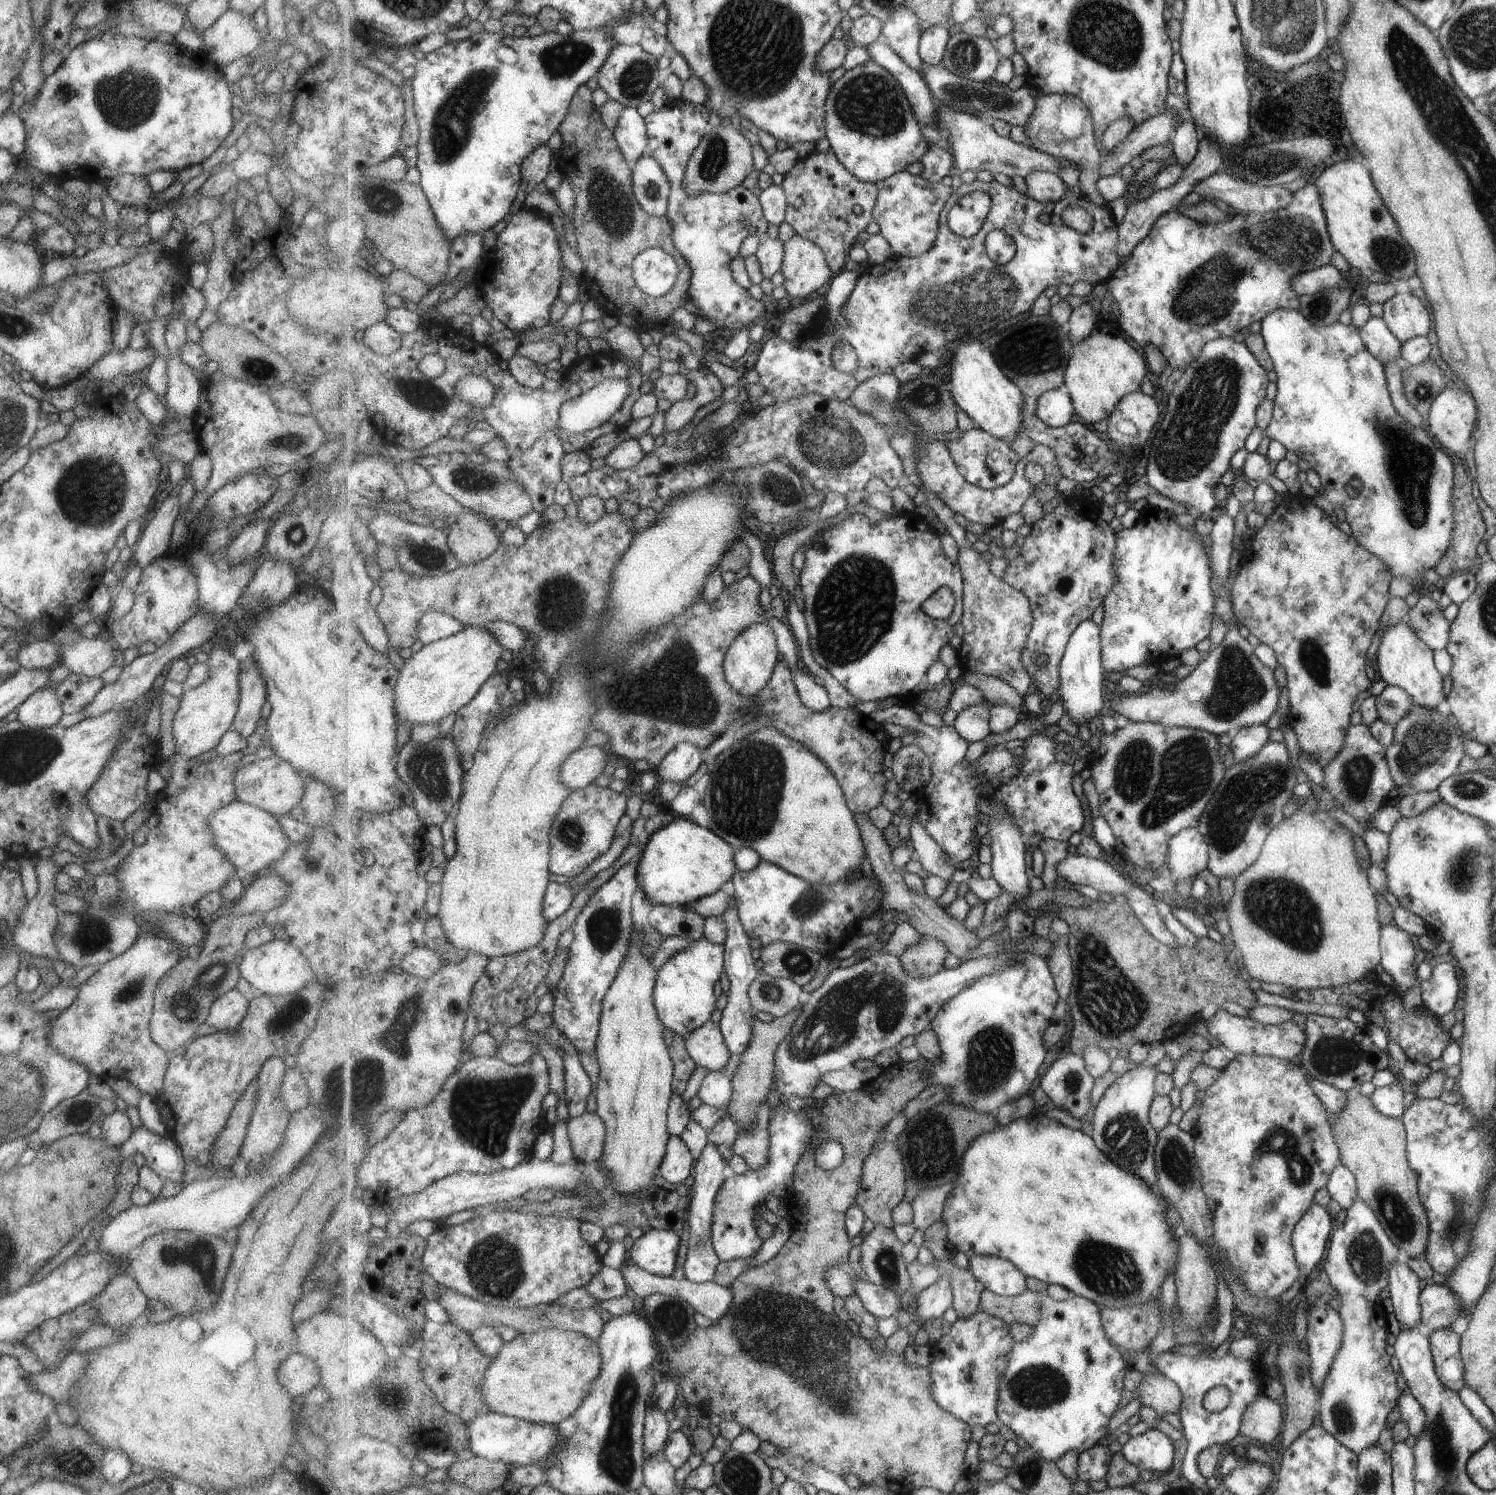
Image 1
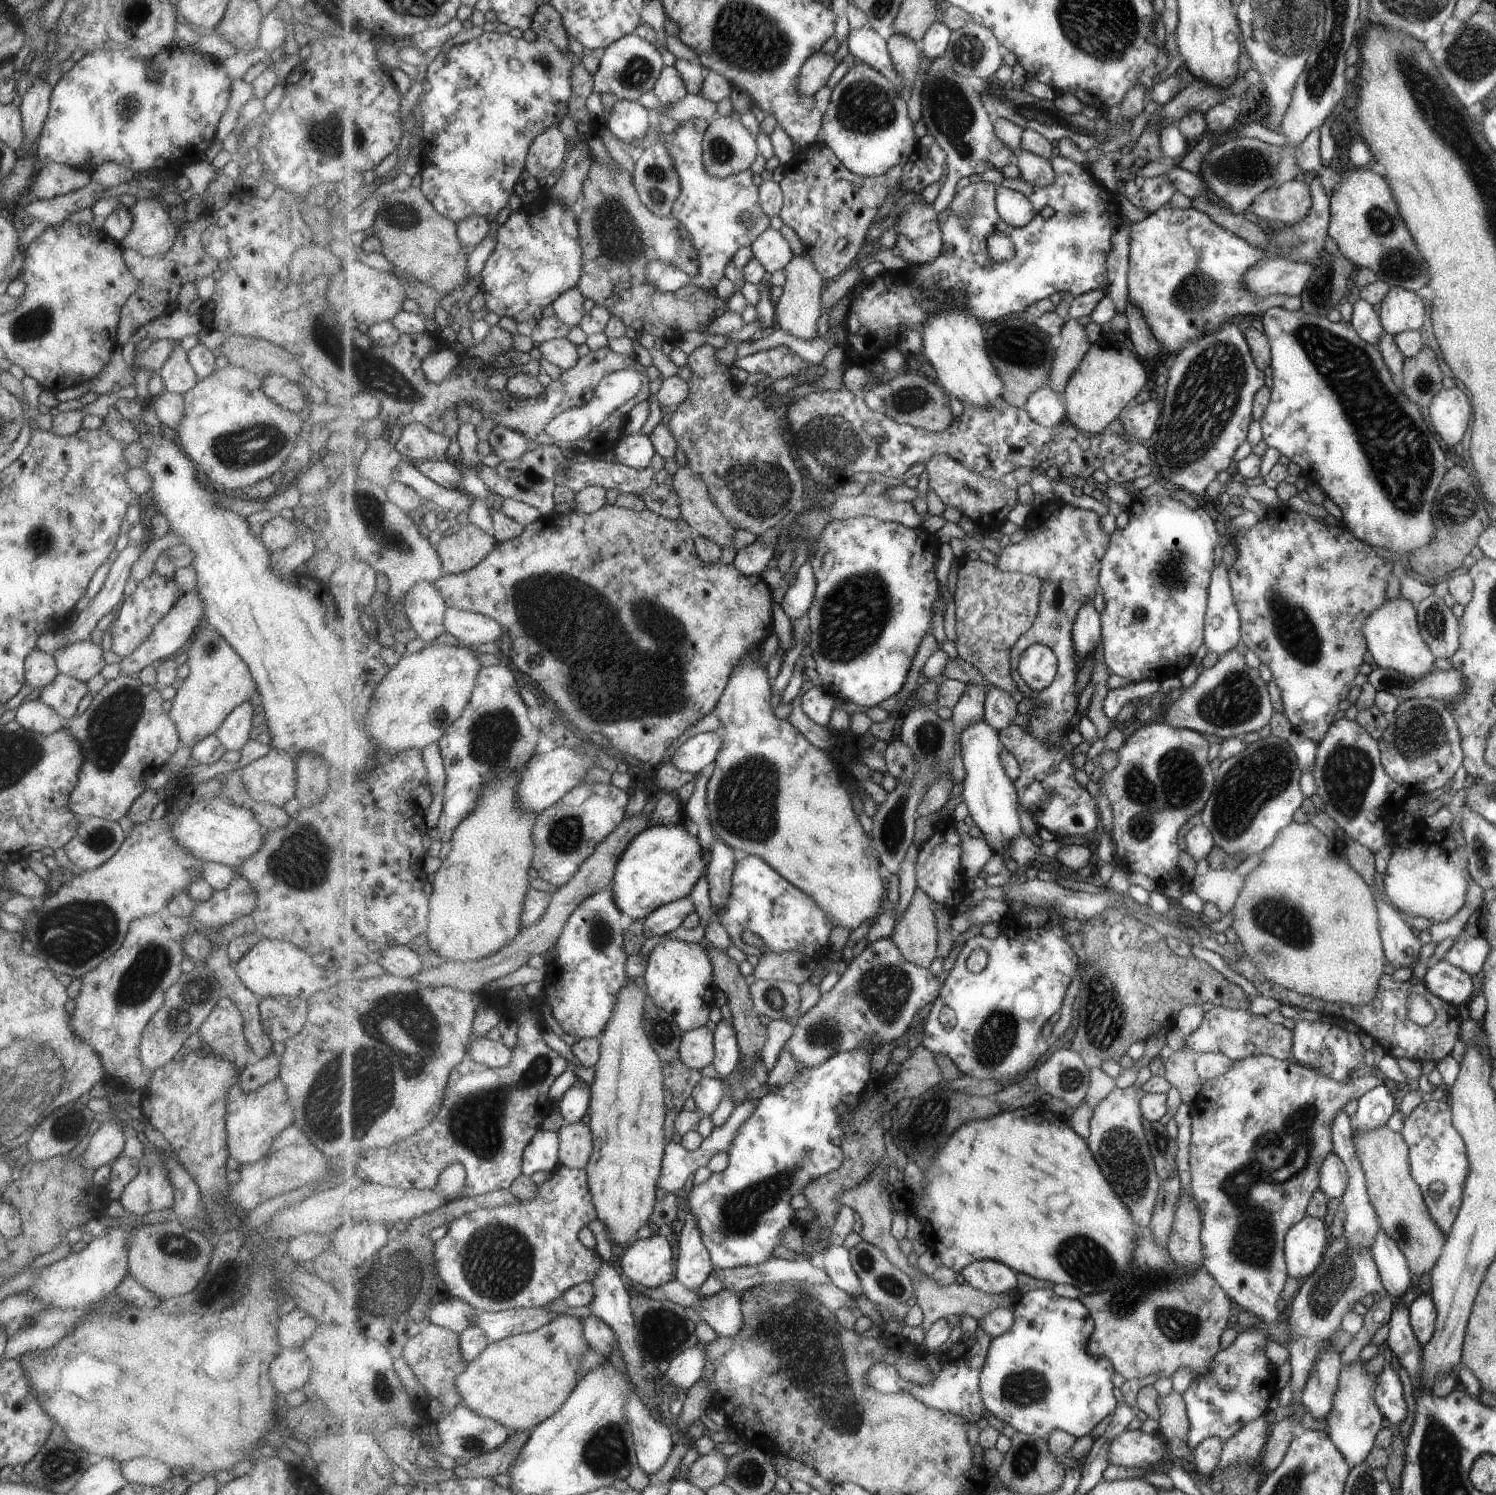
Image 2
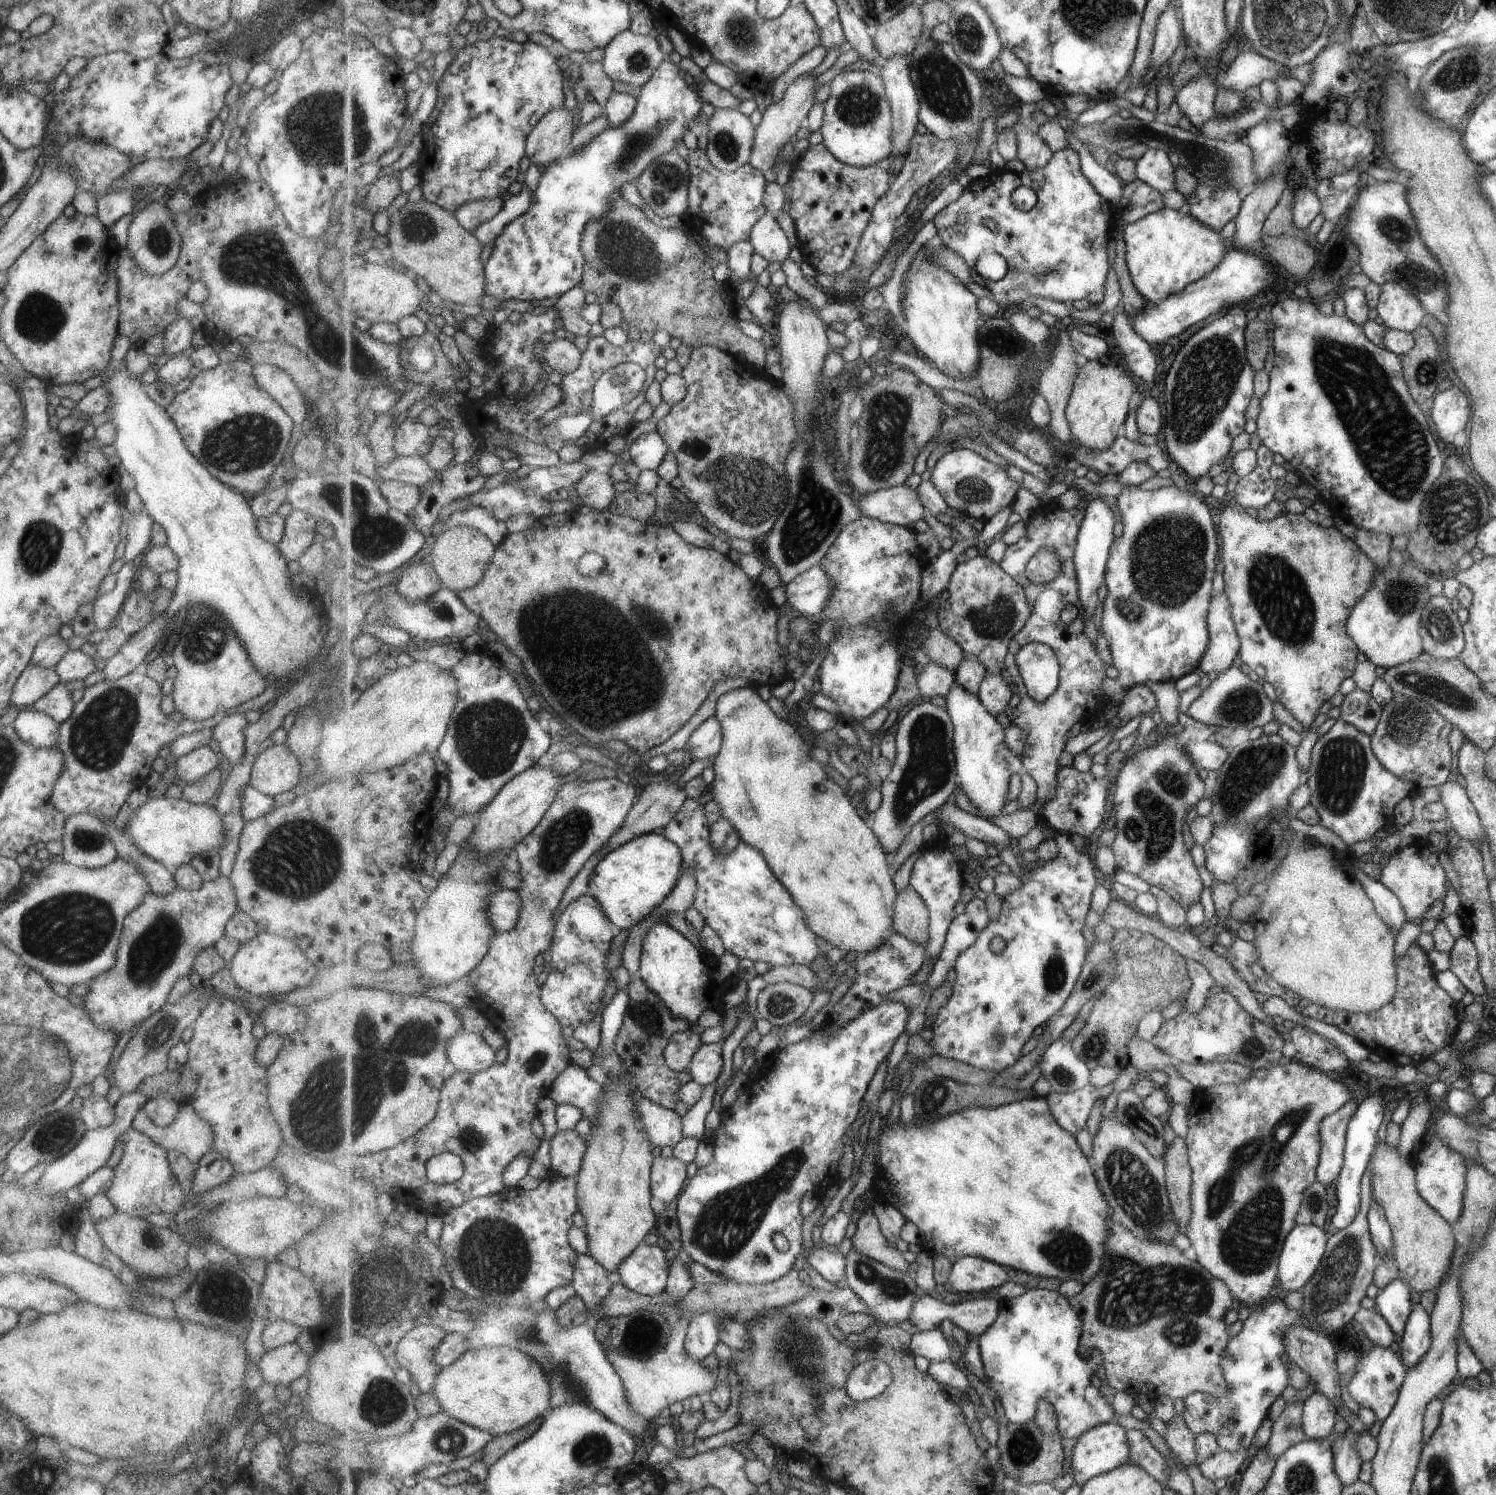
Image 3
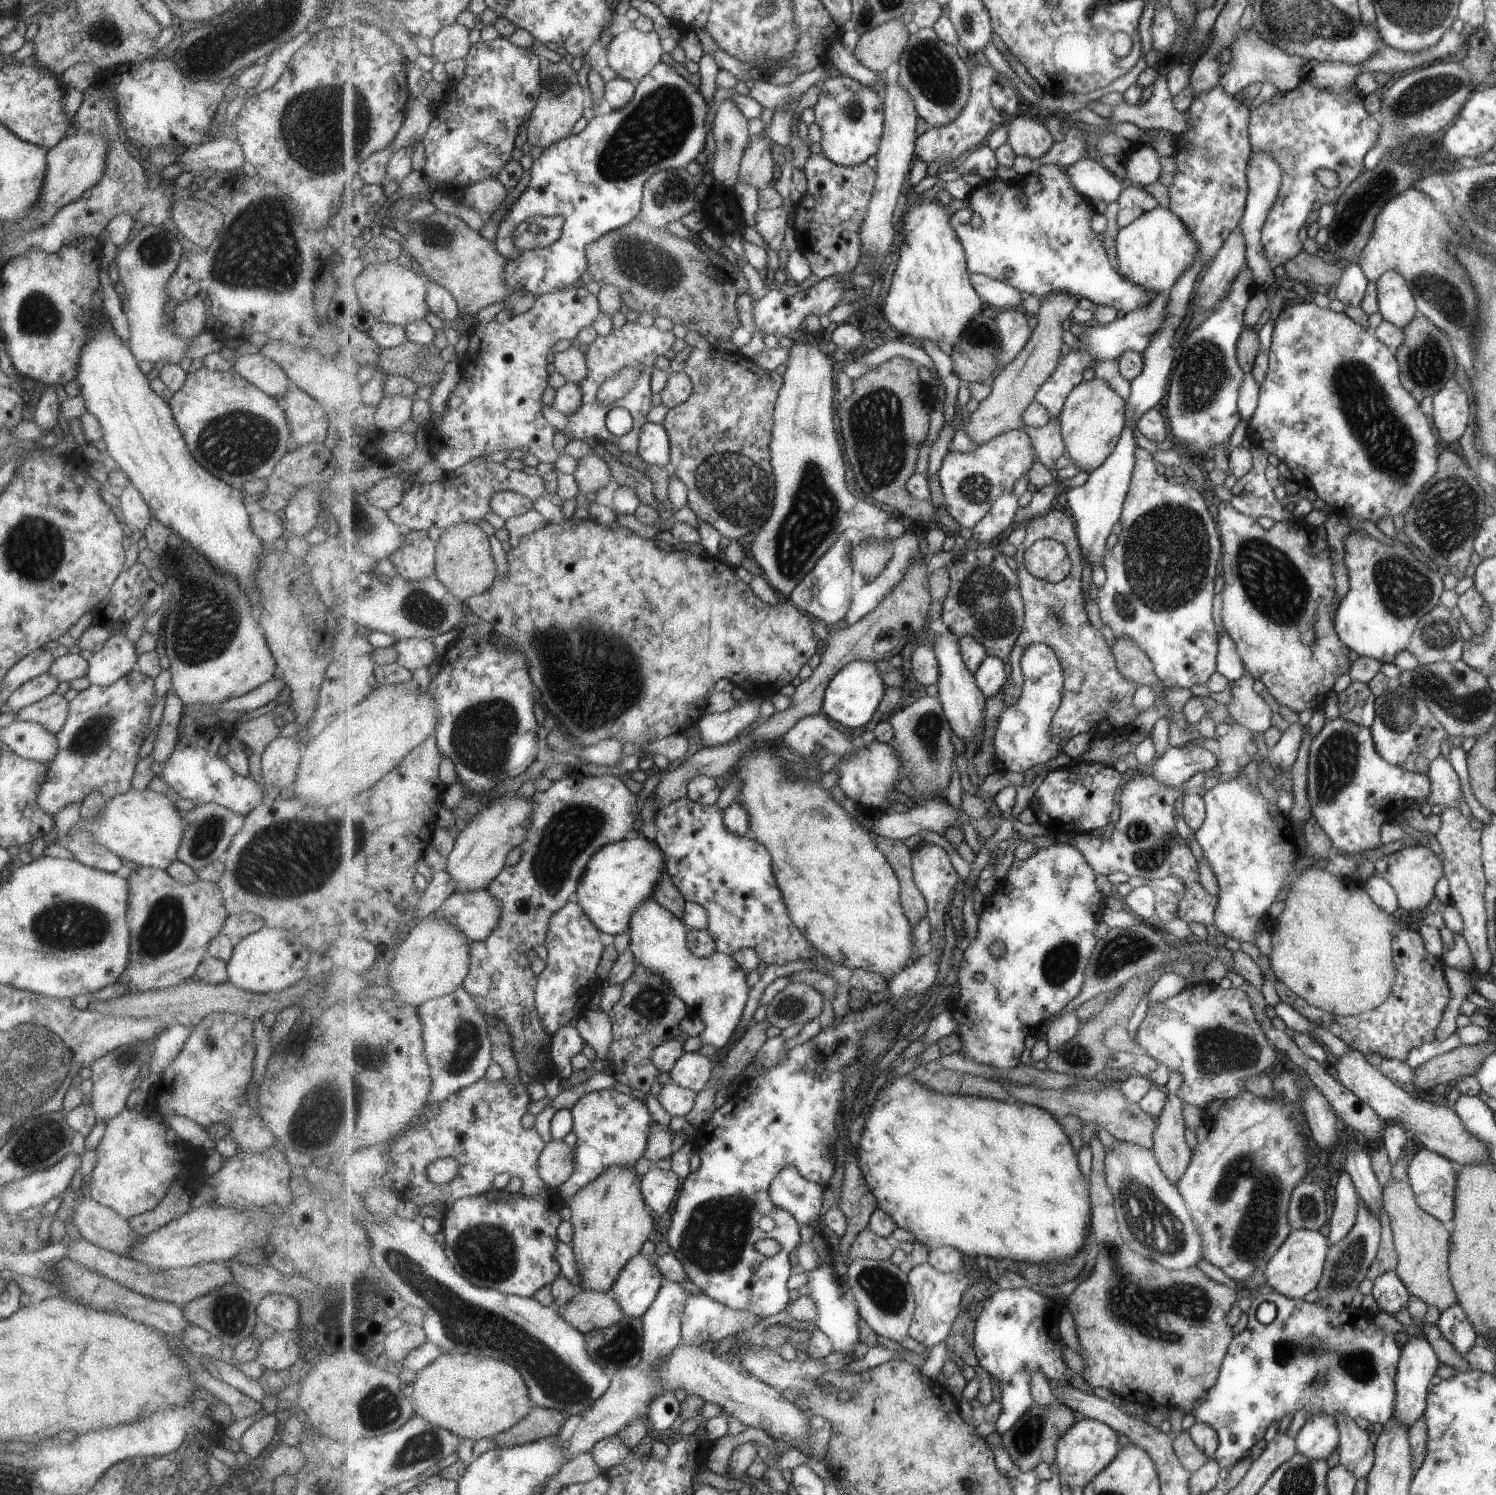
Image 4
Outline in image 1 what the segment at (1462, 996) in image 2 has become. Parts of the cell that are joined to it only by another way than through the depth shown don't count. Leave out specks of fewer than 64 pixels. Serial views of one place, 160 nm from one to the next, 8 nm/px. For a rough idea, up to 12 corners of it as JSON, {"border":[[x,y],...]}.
{"border":[[1449,962],[1420,980],[1421,1006],[1433,1016],[1453,1009],[1459,982]]}

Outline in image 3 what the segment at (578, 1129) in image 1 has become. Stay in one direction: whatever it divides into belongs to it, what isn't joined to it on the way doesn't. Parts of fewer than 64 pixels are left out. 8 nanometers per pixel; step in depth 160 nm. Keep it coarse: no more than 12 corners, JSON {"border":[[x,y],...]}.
{"border":[[560,1130],[550,1143],[550,1172],[577,1176],[587,1137]]}

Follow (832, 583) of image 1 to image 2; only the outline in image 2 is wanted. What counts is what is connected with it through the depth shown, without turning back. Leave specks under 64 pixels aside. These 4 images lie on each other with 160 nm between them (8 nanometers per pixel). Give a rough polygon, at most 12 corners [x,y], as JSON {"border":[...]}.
{"border":[[831,521],[810,550],[811,662],[858,706],[933,630],[924,527]]}

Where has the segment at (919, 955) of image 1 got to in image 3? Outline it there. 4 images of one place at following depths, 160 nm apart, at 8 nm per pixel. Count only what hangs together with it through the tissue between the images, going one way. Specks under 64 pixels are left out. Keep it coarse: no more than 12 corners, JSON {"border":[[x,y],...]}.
{"border":[[913,887],[900,893],[895,932],[927,946],[930,908]]}

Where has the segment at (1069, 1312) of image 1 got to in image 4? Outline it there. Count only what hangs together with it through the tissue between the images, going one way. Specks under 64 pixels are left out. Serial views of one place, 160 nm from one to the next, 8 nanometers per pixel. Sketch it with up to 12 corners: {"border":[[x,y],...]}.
{"border":[[999,1290],[976,1320],[980,1366],[999,1382],[1002,1435],[1034,1405],[1031,1381],[1069,1385],[1064,1306]]}

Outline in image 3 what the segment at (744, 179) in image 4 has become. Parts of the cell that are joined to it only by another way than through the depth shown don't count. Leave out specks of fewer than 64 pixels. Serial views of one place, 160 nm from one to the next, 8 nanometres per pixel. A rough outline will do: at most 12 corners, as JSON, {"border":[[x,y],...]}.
{"border":[[799,75],[764,112],[750,164],[773,170],[806,124],[817,77]]}

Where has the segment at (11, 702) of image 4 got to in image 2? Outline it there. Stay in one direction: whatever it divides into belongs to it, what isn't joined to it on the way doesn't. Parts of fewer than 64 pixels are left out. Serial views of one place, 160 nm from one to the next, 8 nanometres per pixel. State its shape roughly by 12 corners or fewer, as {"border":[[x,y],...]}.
{"border":[[37,648],[24,658],[24,682],[32,695],[57,673],[52,654]]}

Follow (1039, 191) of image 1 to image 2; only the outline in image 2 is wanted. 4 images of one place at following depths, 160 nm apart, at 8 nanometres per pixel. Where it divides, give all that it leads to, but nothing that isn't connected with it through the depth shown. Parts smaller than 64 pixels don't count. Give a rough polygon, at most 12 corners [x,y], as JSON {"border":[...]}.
{"border":[[1020,151],[1019,176],[1045,188],[1056,181],[1054,164],[1045,157]]}

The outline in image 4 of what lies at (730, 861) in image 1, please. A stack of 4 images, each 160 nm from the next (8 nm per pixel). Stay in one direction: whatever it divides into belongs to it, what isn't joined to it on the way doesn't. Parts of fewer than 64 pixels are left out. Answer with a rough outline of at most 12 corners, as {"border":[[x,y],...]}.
{"border":[[641,835],[600,848],[575,892],[615,936],[653,897],[667,858]]}

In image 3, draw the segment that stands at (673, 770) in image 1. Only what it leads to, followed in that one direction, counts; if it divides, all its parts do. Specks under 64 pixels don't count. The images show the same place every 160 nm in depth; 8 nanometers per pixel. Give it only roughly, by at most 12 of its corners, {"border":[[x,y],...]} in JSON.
{"border":[[721,721],[700,724],[685,745],[692,760],[717,756],[724,745]]}

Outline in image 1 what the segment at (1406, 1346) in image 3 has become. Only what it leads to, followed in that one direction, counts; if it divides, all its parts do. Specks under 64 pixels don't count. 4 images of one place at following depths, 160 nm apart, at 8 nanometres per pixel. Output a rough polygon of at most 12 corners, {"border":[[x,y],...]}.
{"border":[[1423,1282],[1420,1323],[1429,1330],[1449,1327],[1460,1317],[1454,1292]]}

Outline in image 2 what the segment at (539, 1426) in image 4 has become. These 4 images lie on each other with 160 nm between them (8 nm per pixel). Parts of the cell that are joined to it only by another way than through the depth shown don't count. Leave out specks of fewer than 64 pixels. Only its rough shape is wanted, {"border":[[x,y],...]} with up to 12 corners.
{"border":[[533,1430],[514,1431],[497,1450],[454,1468],[456,1476],[491,1479],[509,1473]]}

